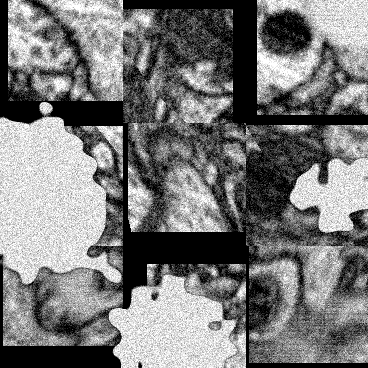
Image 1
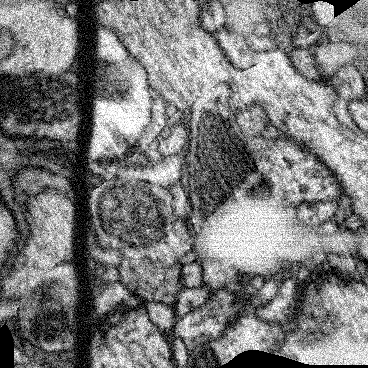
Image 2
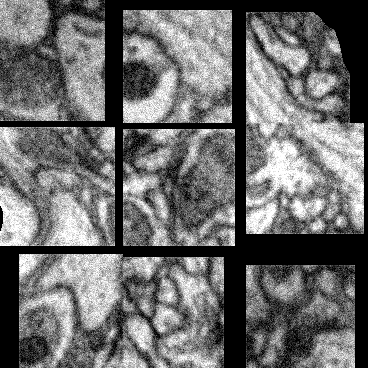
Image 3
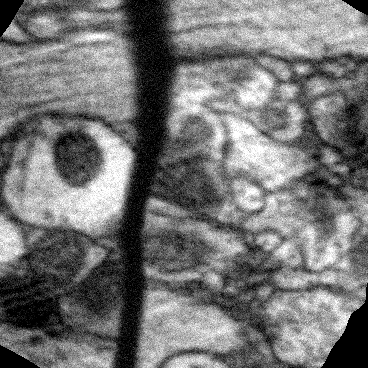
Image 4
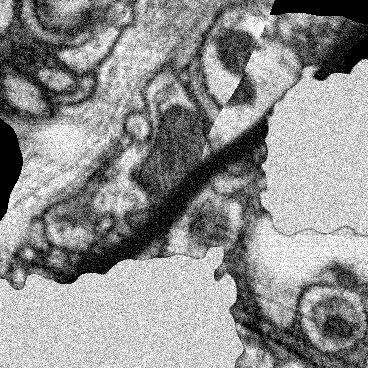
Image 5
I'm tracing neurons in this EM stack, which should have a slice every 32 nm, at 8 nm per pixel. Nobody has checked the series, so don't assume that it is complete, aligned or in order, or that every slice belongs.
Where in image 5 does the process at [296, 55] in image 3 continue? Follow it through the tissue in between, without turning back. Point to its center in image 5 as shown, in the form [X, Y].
[80, 60]

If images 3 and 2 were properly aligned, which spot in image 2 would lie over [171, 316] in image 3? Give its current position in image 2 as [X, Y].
[189, 297]

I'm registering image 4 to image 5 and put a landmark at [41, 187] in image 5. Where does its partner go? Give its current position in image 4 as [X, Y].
[222, 27]

